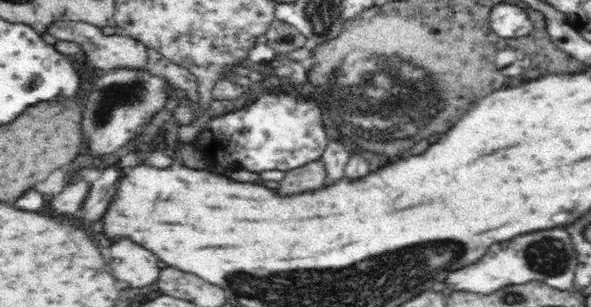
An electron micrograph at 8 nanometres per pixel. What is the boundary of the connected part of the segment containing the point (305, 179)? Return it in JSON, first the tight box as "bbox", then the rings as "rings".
{"bbox":[278,159,325,193],"rings":[[[321,159],[311,161],[298,169],[285,171],[278,189],[280,193],[306,193],[308,189],[322,189],[325,173],[324,162]]]}

